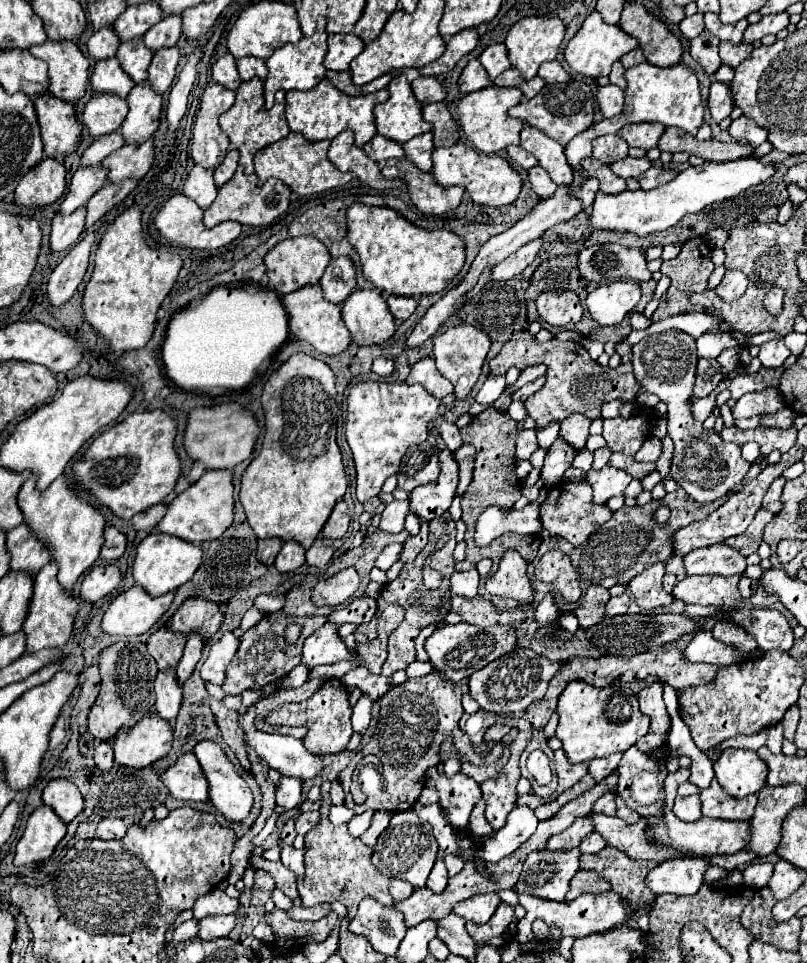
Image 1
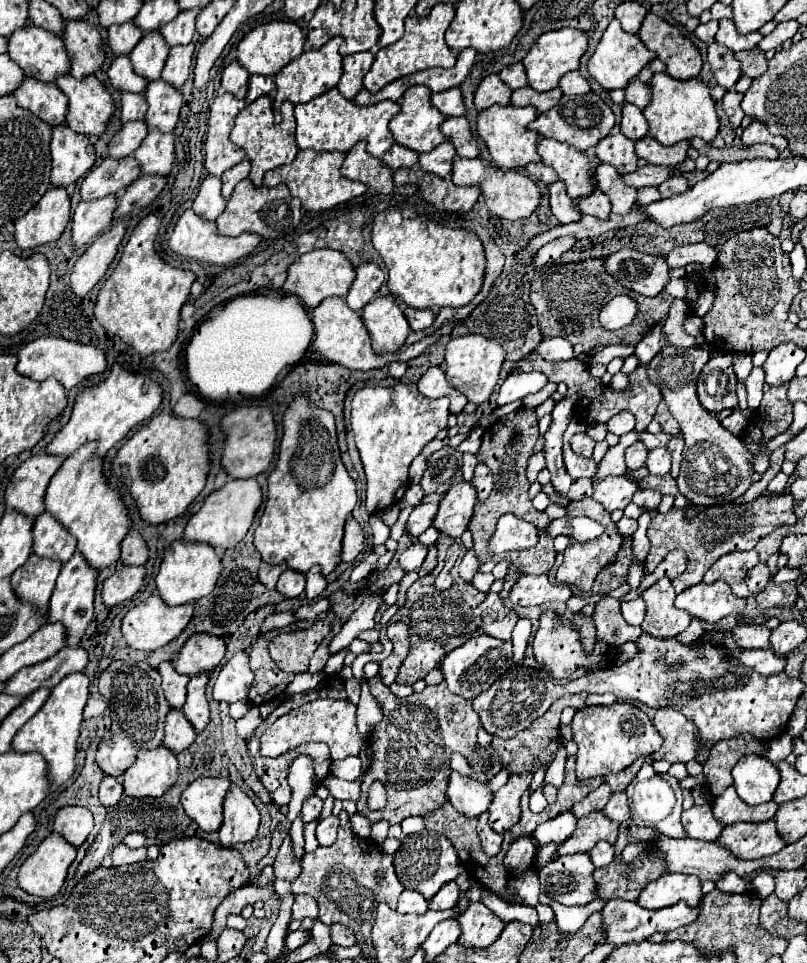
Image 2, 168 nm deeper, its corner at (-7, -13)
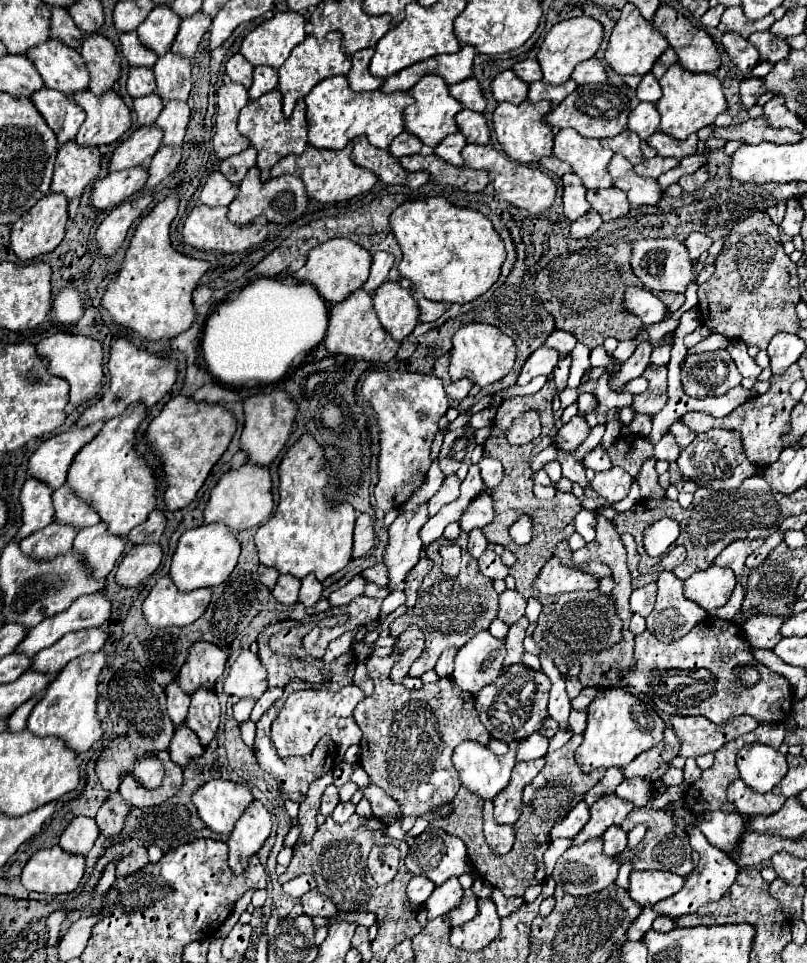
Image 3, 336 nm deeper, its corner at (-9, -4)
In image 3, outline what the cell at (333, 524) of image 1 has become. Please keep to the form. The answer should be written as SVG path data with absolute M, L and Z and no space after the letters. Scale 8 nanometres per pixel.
M359 514L355 522L355 544L353 544L353 558L361 558L371 552L375 544L375 530L369 514Z

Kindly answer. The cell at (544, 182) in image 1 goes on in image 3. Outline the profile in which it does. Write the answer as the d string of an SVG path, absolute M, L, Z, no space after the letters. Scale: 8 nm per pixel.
M565 174L563 178L563 210L569 220L577 220L583 216L591 206L585 198L587 190L577 174Z

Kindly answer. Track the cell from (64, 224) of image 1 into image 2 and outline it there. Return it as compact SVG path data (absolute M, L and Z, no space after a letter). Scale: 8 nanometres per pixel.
M115 195L99 201L81 201L71 219L71 241L79 249L91 243L107 225L111 225L111 213L115 209Z

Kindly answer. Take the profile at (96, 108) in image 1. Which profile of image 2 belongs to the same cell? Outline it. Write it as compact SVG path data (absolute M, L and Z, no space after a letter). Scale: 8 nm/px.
M123 93L123 101L121 101L121 125L129 123L129 121L141 121L145 117L147 111L147 101L143 97L143 93L135 95L135 93Z

